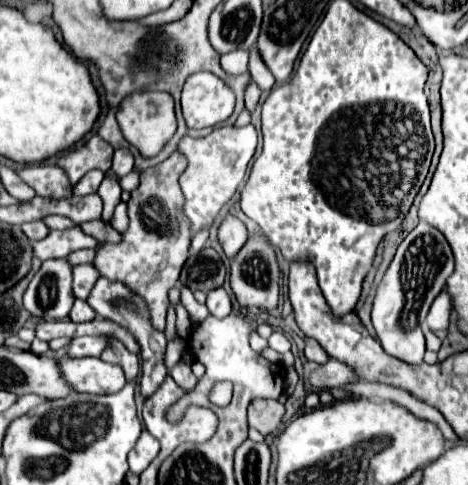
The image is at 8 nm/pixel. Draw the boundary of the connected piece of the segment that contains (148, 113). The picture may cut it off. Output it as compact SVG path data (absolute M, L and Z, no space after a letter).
M133 92L131 96L125 98L117 112L117 122L121 126L121 132L125 140L139 150L141 156L157 156L167 142L165 140L173 128L175 128L175 106L173 106L173 96L157 96L157 94L147 94L147 92Z

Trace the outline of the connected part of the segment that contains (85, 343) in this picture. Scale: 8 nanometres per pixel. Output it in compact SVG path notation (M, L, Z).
M81 336L73 338L73 344L67 348L65 354L73 358L81 356L101 356L101 352L109 346L109 338L95 338L95 336Z

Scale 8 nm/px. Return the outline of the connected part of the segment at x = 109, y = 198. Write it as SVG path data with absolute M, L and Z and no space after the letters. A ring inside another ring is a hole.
M105 178L105 180L101 182L97 194L103 198L103 204L105 204L105 206L103 206L101 220L103 220L105 224L109 224L115 206L121 202L121 186L119 186L119 180L115 180L115 178Z

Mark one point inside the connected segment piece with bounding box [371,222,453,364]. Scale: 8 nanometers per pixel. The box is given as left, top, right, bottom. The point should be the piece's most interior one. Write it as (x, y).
(398, 324)

